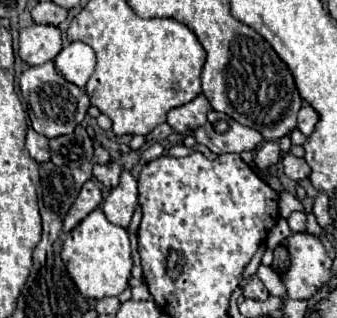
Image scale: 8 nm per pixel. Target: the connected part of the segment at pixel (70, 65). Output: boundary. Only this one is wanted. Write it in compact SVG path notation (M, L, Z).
M71 42L55 56L53 62L57 72L61 72L65 80L83 88L83 84L87 84L91 72L95 70L95 52L83 42Z

